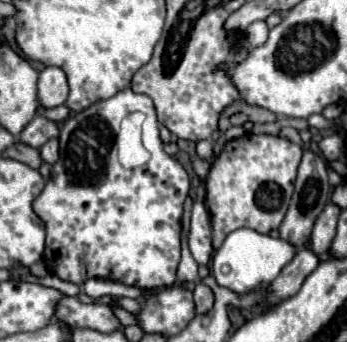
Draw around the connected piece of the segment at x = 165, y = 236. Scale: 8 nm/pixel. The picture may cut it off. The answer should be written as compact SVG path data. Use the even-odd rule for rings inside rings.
M131 88L119 90L111 98L99 100L67 118L59 134L59 144L61 158L53 166L43 192L33 202L37 216L45 222L47 244L43 260L47 262L51 274L73 284L83 284L87 278L105 278L119 280L123 284L139 284L141 290L173 286L181 260L181 216L189 188L185 168L163 150L153 100L145 94L133 92ZM137 110L147 114L151 160L141 168L127 170L117 160L117 134L121 120L129 112Z

